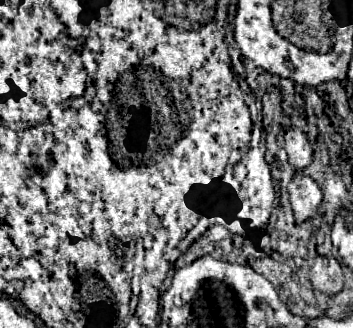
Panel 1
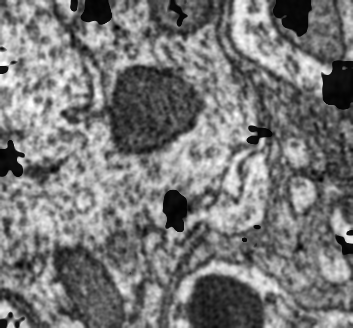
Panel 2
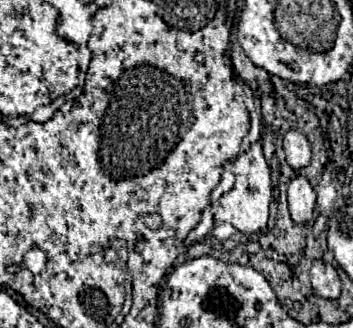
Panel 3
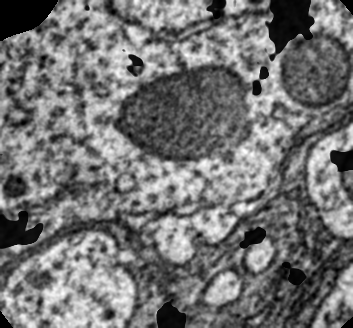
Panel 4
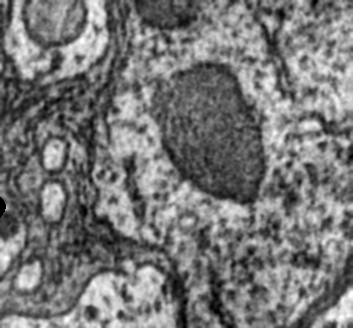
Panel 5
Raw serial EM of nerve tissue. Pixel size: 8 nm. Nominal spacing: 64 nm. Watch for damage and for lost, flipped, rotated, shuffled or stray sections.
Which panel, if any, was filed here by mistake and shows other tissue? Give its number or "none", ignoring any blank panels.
none

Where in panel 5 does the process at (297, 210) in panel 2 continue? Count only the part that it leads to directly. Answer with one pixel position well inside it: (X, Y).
(52, 195)

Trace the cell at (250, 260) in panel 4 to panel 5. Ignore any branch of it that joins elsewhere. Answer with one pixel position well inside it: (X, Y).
(53, 154)

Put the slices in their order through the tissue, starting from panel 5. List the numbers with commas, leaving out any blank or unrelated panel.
5, 4, 3, 1, 2

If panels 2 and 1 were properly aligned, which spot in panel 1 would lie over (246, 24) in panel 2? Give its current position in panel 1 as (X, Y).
(249, 24)

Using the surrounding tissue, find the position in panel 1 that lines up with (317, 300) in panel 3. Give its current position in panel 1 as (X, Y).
(318, 295)

